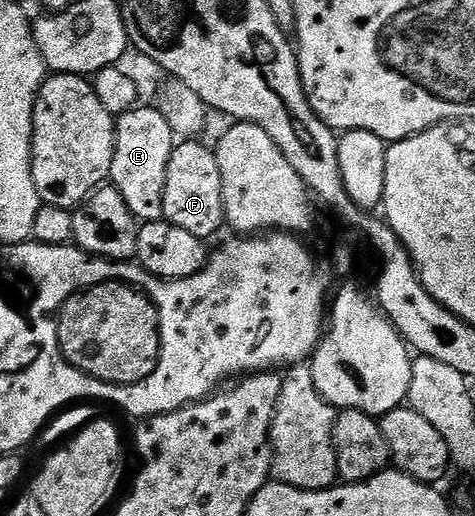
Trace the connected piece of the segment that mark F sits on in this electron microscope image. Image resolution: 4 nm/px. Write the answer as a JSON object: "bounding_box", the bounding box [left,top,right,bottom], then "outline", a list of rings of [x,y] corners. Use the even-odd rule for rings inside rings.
{"bounding_box":[161,141,223,241],"outline":[[[181,141],[174,146],[171,161],[167,161],[167,181],[161,194],[161,213],[164,222],[179,225],[179,229],[187,229],[187,233],[195,233],[195,237],[209,241],[223,227],[223,181],[216,154],[197,142],[201,141]]]}

